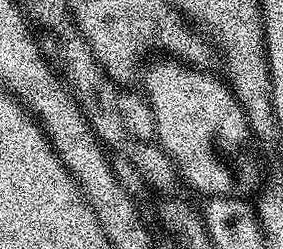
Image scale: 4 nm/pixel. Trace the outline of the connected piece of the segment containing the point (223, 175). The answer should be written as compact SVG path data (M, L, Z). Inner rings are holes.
M172 57L153 61L143 71L143 94L155 113L156 142L173 158L180 178L184 182L186 179L201 197L252 196L263 183L262 156L255 150L241 102L220 78L208 75L208 70L190 67Z

